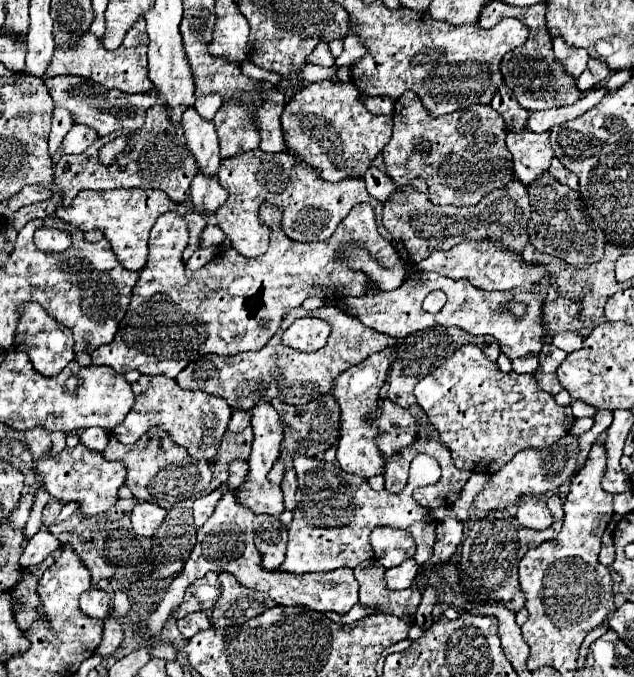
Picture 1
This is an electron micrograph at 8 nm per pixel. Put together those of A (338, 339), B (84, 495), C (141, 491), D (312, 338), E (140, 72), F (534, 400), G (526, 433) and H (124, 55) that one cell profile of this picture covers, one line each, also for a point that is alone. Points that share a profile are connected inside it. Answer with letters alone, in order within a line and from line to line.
A
B
C
D
E H
F G

